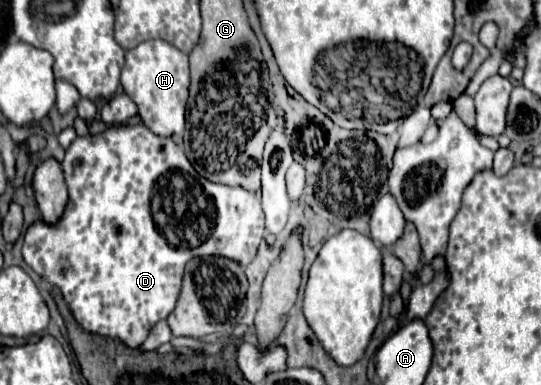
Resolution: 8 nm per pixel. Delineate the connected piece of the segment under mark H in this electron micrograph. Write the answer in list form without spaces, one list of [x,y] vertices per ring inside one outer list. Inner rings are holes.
[[[148,40],[126,52],[122,88],[136,102],[142,122],[158,136],[182,134],[186,126],[186,100],[190,88],[188,54],[166,40]]]

